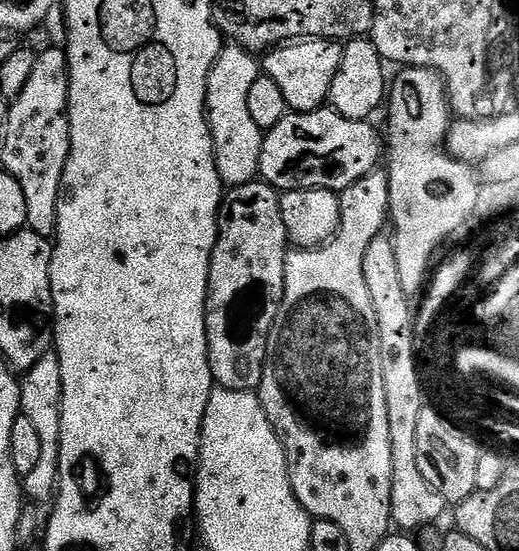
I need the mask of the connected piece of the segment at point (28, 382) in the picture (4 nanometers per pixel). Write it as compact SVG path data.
M52 352L43 356L21 378L19 405L22 417L28 418L41 435L41 460L37 468L33 468L33 472L22 475L21 478L24 495L30 501L32 498L35 502L50 503L59 484L59 433L61 432L62 404L61 360L58 354Z

